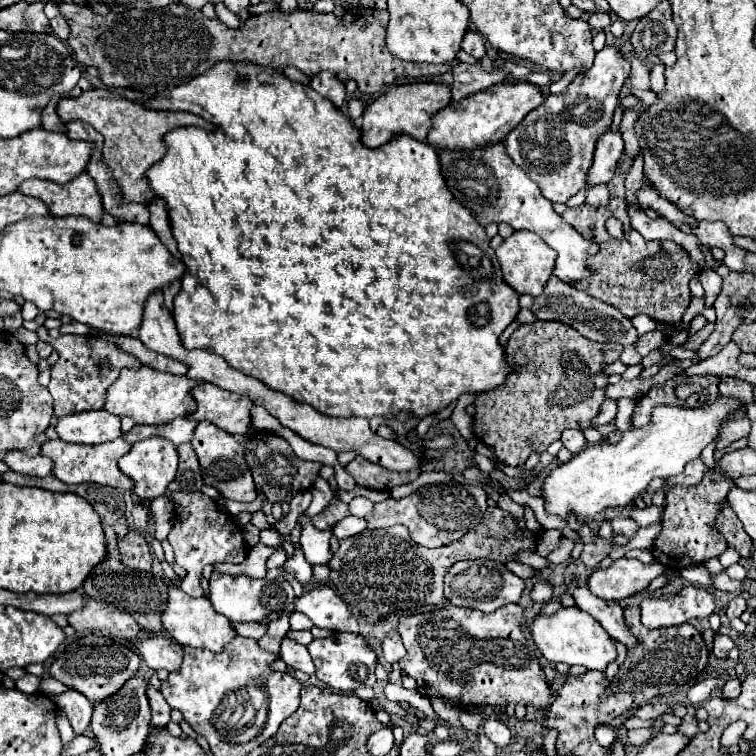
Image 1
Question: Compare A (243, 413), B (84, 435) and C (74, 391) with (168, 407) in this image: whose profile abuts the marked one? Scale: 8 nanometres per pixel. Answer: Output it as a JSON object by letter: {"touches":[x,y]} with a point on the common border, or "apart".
{"A":{"touches":[194,399]},"B":{"touches":[111,412]},"C":{"touches":[116,379]}}

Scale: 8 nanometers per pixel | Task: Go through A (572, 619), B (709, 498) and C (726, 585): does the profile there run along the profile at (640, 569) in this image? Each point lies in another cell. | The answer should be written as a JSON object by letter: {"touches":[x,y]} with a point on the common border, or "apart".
{"A":"apart","B":{"touches":[661,563]},"C":"apart"}

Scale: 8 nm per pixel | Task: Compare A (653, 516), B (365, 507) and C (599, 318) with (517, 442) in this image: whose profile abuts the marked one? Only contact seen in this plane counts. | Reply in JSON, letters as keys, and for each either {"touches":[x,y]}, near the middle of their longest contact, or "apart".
{"A":"apart","B":"apart","C":{"touches":[580,333]}}

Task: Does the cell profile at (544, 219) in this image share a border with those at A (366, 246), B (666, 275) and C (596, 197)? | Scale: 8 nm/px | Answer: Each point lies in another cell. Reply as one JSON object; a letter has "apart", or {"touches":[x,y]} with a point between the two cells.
{"A":{"touches":[453,194]},"B":{"touches":[586,238]},"C":"apart"}

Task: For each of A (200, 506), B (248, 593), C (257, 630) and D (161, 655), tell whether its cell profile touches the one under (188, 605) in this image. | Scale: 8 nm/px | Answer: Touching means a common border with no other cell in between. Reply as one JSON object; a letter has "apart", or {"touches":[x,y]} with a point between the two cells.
{"A":{"touches":[190,595]},"B":{"touches":[217,611]},"C":{"touches":[233,629]},"D":{"touches":[174,639]}}

